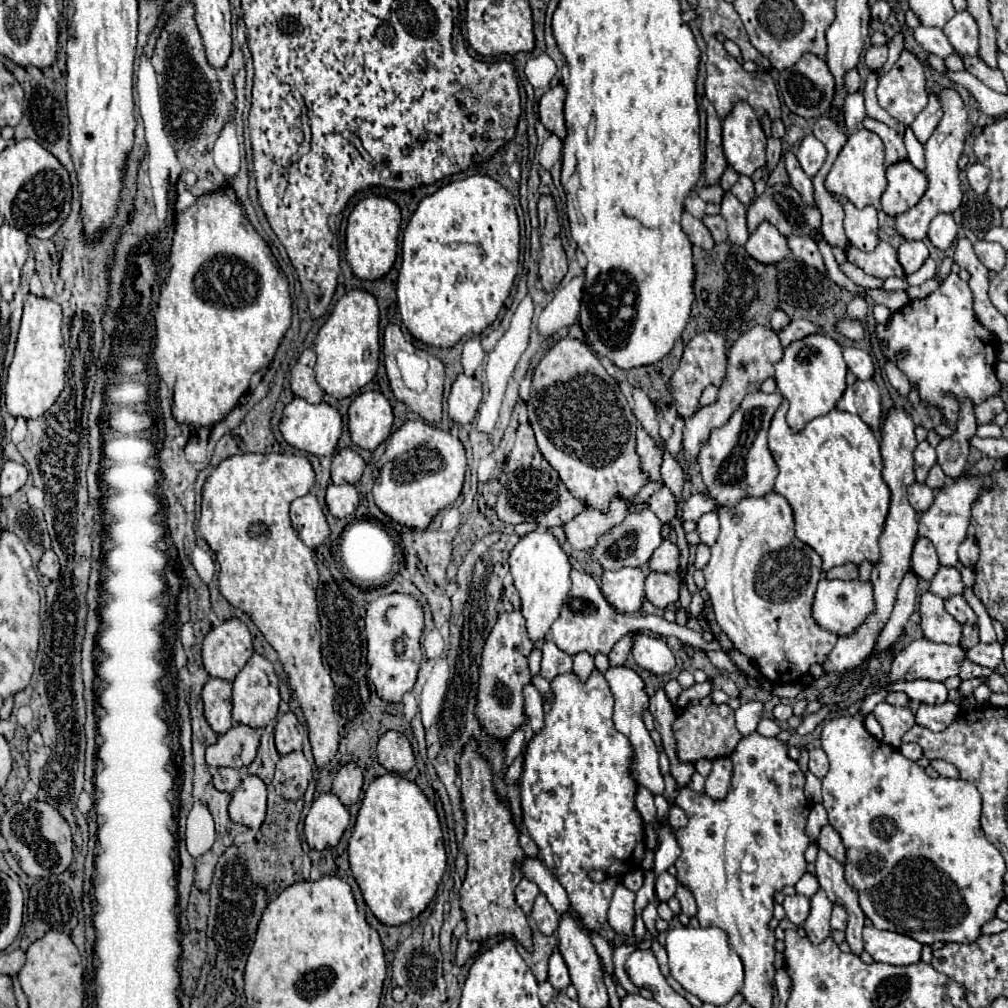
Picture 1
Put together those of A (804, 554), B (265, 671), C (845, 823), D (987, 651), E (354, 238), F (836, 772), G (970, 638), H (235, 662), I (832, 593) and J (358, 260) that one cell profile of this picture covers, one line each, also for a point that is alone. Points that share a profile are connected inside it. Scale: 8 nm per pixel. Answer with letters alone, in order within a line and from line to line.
A
B
C F
D
E J
G
H
I

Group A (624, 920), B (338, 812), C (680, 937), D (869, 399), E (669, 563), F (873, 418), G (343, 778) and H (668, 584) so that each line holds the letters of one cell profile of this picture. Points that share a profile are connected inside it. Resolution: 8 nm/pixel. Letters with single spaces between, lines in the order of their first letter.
A
B
C
D F
E
G
H

